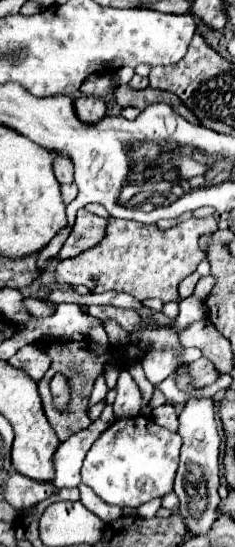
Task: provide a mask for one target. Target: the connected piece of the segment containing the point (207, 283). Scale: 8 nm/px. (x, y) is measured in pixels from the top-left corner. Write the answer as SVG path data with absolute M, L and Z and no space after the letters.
M206 276L206 278L202 278L202 280L196 284L196 288L194 288L194 294L192 294L192 296L196 296L196 298L204 300L204 298L210 294L212 286L214 286L214 278L212 278L212 276Z

